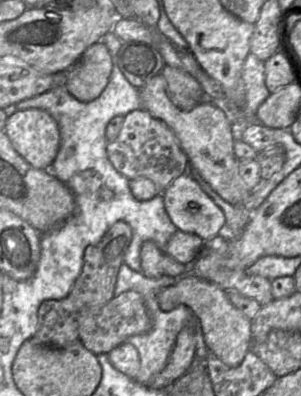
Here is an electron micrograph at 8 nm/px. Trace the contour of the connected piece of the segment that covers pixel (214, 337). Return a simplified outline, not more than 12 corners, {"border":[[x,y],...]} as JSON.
{"border":[[184,274],[157,294],[186,305],[206,347],[230,367],[251,346],[250,322],[226,290]]}

